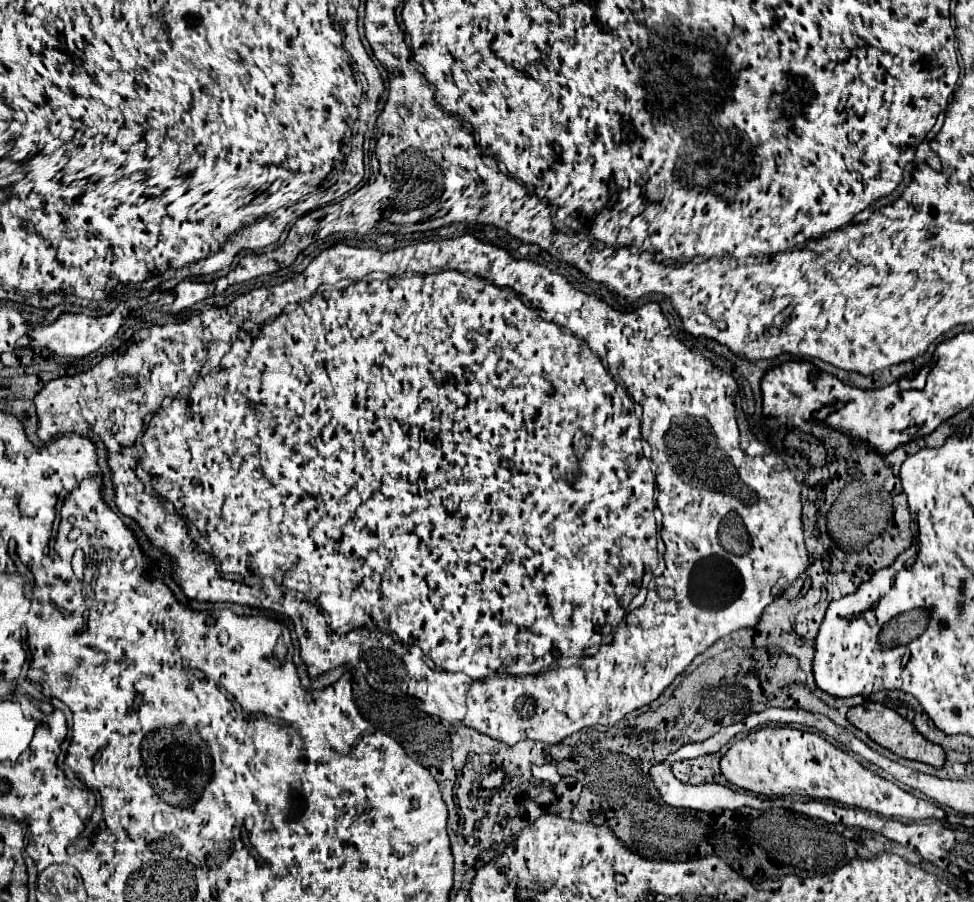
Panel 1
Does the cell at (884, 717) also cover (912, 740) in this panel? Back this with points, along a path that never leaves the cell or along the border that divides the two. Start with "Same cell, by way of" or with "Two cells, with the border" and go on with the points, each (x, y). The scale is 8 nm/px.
Same cell, by way of (901, 729)

